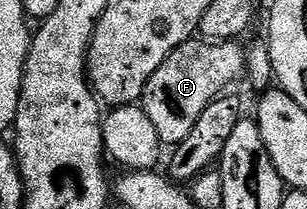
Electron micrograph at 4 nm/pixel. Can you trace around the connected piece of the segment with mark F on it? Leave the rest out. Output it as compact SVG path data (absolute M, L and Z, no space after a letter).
M194 38L181 44L151 74L145 92L139 104L145 109L147 118L155 126L162 145L176 146L182 144L195 130L197 119L211 106L211 102L222 95L224 88L229 88L237 79L245 76L244 47L232 40L210 42L204 38Z

